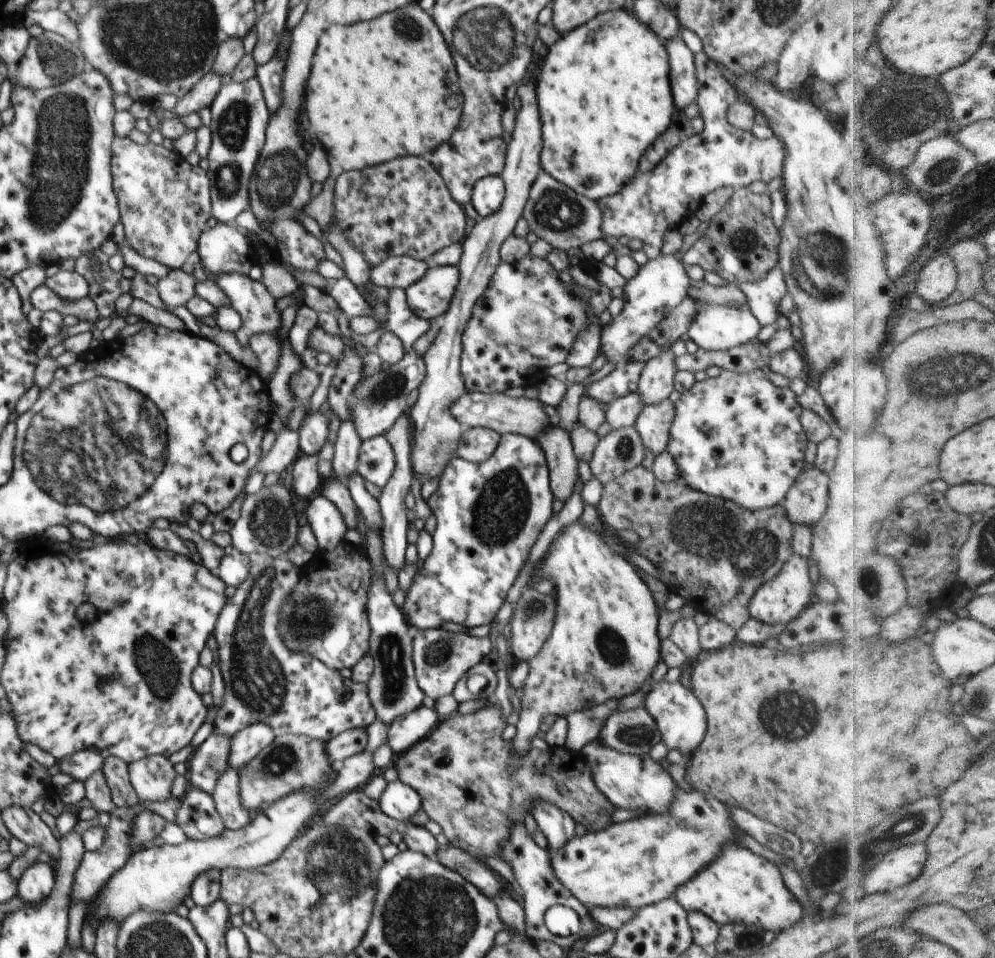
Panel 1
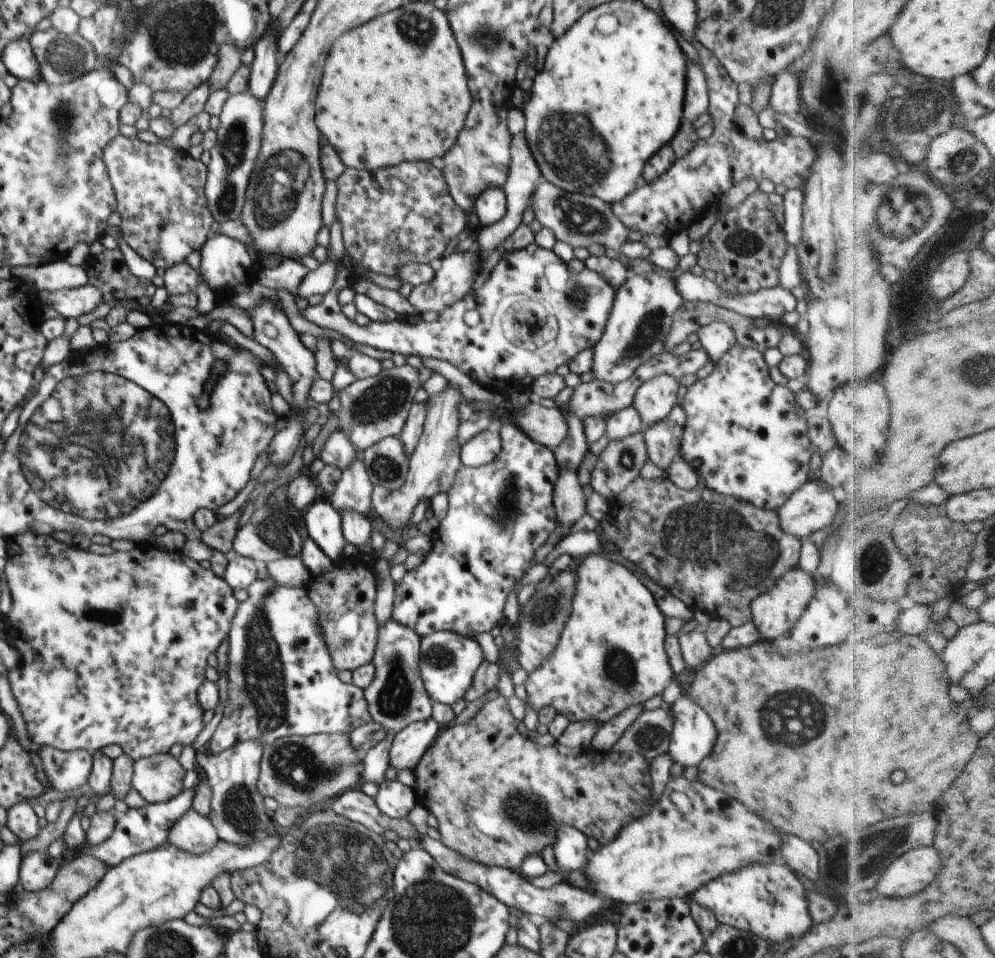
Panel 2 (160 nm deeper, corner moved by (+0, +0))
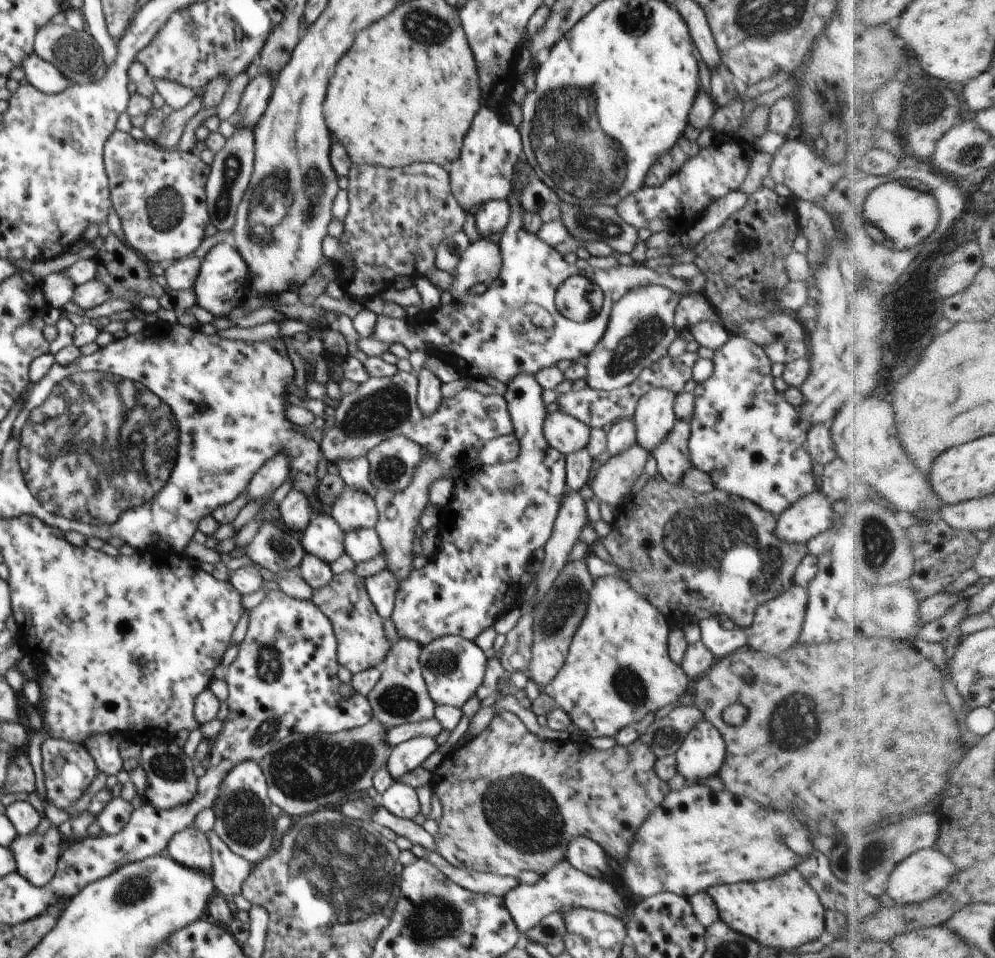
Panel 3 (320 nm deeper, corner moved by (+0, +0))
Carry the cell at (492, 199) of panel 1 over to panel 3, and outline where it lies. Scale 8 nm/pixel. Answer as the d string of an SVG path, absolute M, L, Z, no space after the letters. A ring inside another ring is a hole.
M506 199L484 202L475 212L476 228L483 239L497 238L509 224L511 209Z

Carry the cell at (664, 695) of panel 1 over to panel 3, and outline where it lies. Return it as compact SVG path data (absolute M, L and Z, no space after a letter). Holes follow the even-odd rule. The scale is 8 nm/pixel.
M705 719L700 720L684 738L682 746L675 750L674 754L677 763L677 774L682 774L685 781L702 780L702 778L710 778L717 776L720 766L724 764L724 756L726 756L726 744L720 732Z

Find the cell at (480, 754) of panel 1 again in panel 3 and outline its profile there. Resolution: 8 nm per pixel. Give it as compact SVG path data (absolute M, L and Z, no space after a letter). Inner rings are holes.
M496 708L496 711L490 724L478 736L452 750L443 758L438 768L431 772L432 781L430 786L432 792L438 796L440 804L442 804L442 818L440 818L440 823L438 824L438 833L434 837L436 851L439 855L446 862L450 862L452 866L456 866L456 868L466 868L476 872L513 878L518 878L522 871L529 870L542 877L548 870L552 870L552 866L556 866L558 862L565 860L566 848L571 839L582 836L595 841L613 862L624 860L628 856L630 844L632 844L638 828L642 826L646 818L657 807L662 806L665 797L671 792L668 782L660 780L654 771L657 758L652 753L652 750L638 739L632 744L628 744L628 746L616 745L608 750L596 750L586 742L540 740L538 736L529 732L522 720L512 712L505 709L500 710L500 708Z

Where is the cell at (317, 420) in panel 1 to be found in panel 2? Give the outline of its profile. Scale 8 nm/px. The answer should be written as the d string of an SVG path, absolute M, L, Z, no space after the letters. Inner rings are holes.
M334 430L324 443L318 458L326 465L348 468L356 460L357 450L344 430Z

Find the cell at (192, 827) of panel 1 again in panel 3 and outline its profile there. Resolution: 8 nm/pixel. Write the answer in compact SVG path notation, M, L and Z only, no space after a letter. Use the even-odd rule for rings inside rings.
M194 826L176 832L166 846L170 858L182 866L194 868L204 874L212 874L211 845L207 834Z

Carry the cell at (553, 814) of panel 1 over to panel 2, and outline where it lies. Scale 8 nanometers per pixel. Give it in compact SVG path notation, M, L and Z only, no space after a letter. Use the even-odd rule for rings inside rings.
M563 824L556 832L556 842L552 844L556 870L547 871L546 880L534 880L533 886L542 889L552 888L560 882L566 882L568 872L581 870L588 866L587 837L568 824Z

